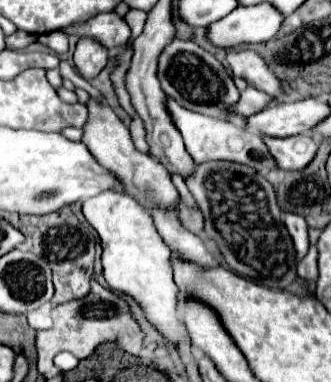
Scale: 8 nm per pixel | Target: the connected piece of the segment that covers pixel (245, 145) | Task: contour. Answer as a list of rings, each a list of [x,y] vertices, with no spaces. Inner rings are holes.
[[[166,97],[166,111],[172,117],[172,123],[176,125],[176,129],[182,133],[186,151],[192,155],[192,159],[196,163],[206,163],[208,159],[224,159],[224,161],[250,165],[256,171],[262,171],[264,167],[274,165],[274,159],[268,153],[268,149],[264,147],[264,141],[260,139],[260,135],[250,133],[244,127],[236,127],[234,123],[224,121],[224,119],[212,119],[212,117],[206,117],[200,113],[192,113],[192,111],[184,109],[182,105],[178,105],[172,97]]]

